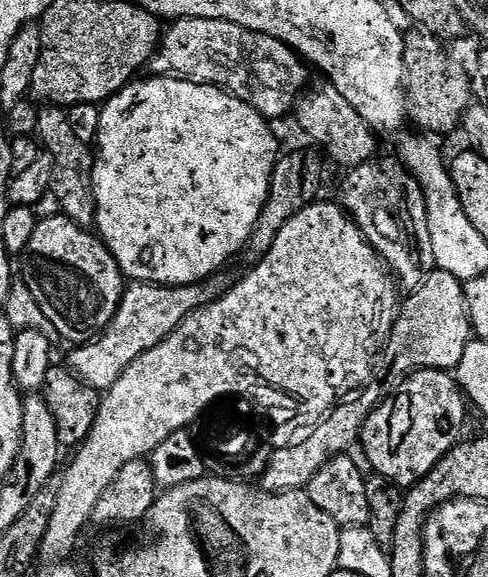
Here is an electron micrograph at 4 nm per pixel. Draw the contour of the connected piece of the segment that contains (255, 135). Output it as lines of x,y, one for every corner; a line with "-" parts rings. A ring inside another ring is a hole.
153,75
152,80
133,82
104,101
100,109
98,134
94,145
94,163
92,166
92,185
96,199
95,231
105,246
114,254
121,272
129,281
141,284
199,284
210,276
217,275
220,268
231,256
245,251
246,245
264,204
268,201
268,191
276,162
282,155
280,144
272,133
273,125
258,110
254,110
237,96
212,84
197,84
195,80
174,76

